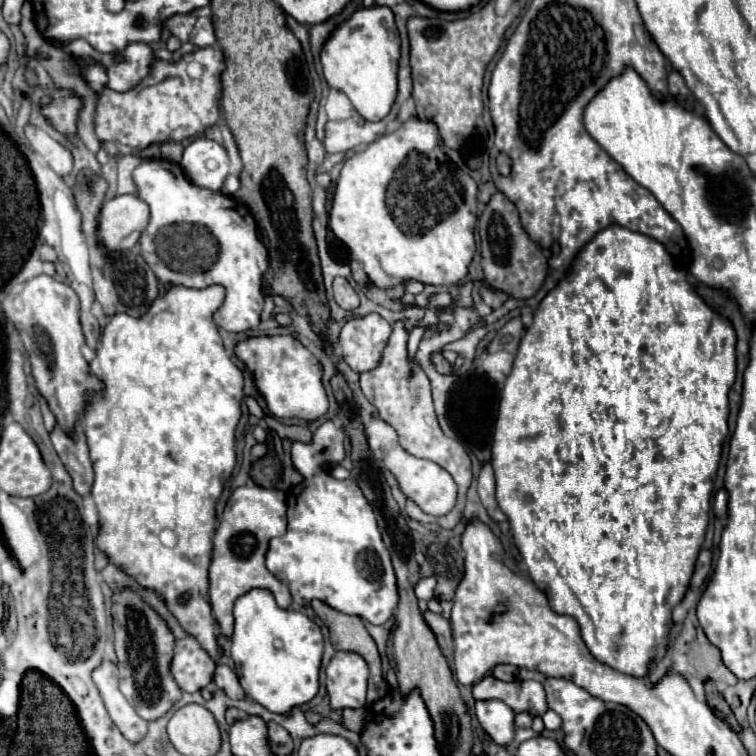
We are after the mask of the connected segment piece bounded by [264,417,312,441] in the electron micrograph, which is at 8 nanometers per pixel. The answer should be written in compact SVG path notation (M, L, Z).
M266 417L264 419L268 427L272 427L280 437L288 437L288 439L294 439L294 441L310 441L312 439L312 431L304 425L282 425L280 421L276 421L274 417Z

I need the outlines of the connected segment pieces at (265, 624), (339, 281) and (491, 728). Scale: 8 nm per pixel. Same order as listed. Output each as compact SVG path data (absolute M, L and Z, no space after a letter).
M262 589L248 591L236 601L234 619L232 659L248 699L260 703L272 713L290 715L294 707L316 697L320 687L318 679L324 637L312 619L292 609L280 609L270 591Z
M336 277L332 289L334 289L334 299L336 299L336 303L338 303L342 309L354 311L354 309L360 305L358 293L354 291L354 287L352 287L344 277Z
M488 699L476 701L474 711L482 729L498 743L508 745L514 739L514 711L510 711L502 701Z

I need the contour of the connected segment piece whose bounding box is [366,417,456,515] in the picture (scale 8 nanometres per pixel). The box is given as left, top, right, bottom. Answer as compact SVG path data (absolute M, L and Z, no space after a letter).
M372 417L366 423L366 439L368 439L370 451L382 461L382 465L386 469L390 469L396 475L404 495L408 499L412 499L414 503L418 503L418 507L424 513L428 513L428 515L446 515L454 507L456 487L454 487L454 479L450 479L450 473L446 469L438 467L438 463L434 463L434 461L418 459L418 457L402 451L400 443L398 443L398 433L388 423L384 423L378 417Z

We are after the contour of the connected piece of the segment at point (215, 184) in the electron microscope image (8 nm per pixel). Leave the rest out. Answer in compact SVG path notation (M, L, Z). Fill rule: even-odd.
M194 139L180 161L186 177L200 189L210 189L224 195L222 187L228 177L228 153L222 145L208 139Z

